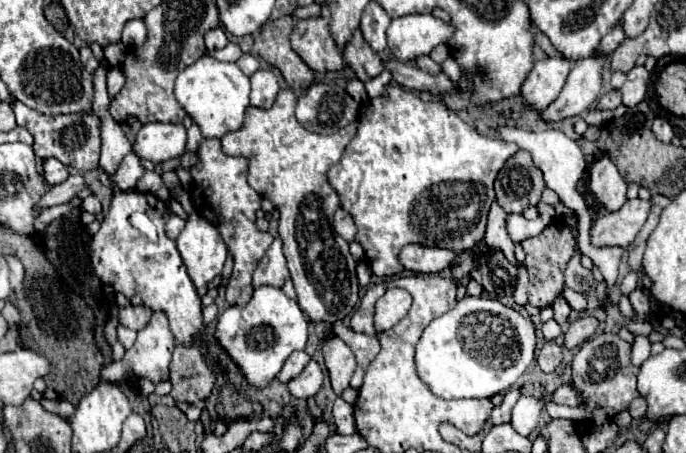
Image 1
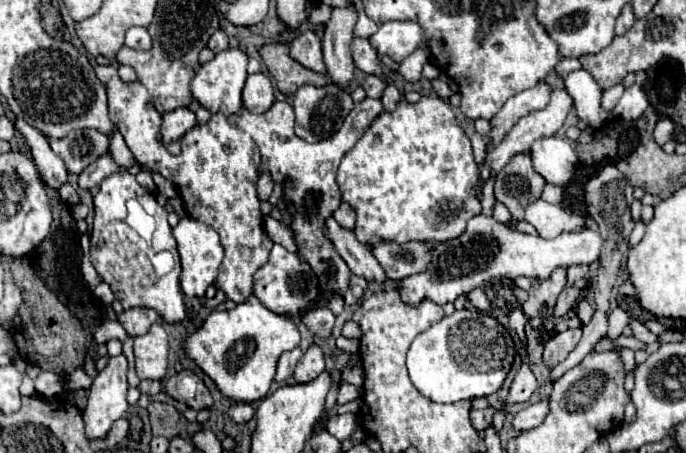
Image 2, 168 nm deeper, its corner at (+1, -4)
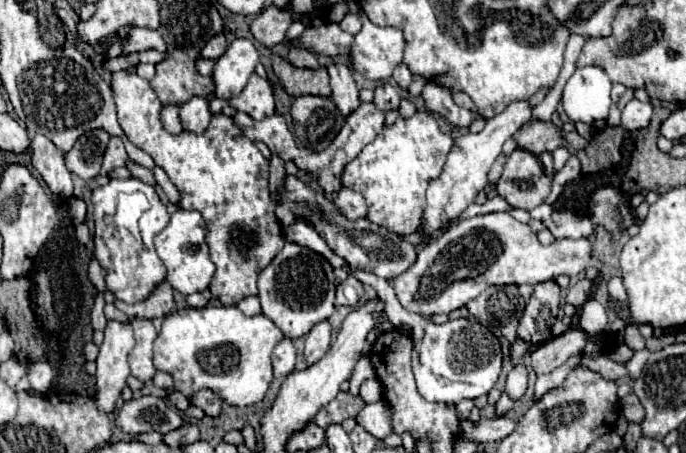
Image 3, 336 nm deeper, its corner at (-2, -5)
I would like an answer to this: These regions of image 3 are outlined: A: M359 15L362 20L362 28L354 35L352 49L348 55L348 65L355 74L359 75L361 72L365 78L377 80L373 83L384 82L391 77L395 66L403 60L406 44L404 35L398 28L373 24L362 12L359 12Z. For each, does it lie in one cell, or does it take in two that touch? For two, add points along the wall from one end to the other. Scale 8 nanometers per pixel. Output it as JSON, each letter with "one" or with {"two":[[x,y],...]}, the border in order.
{"A":"one"}

